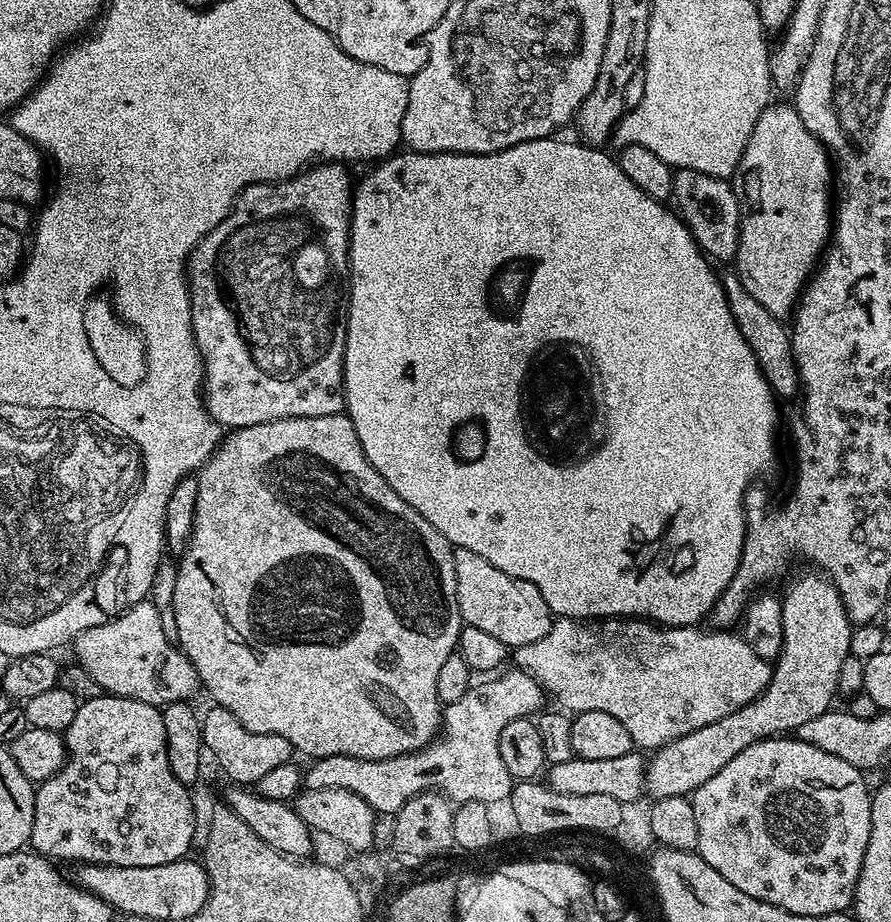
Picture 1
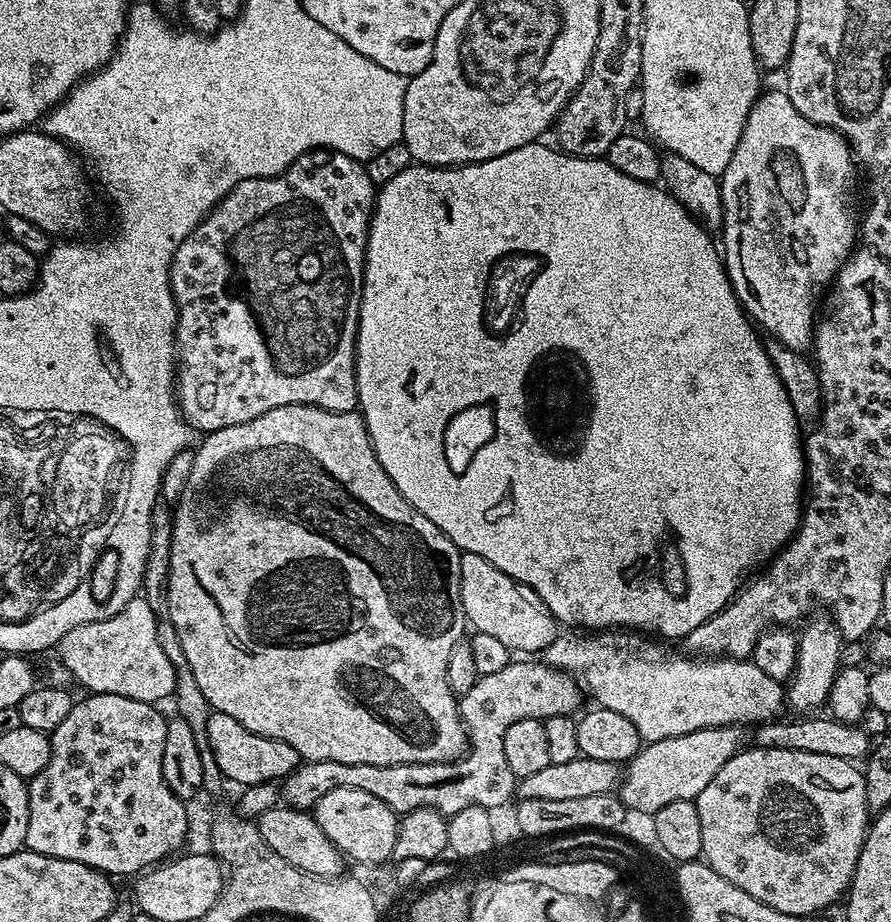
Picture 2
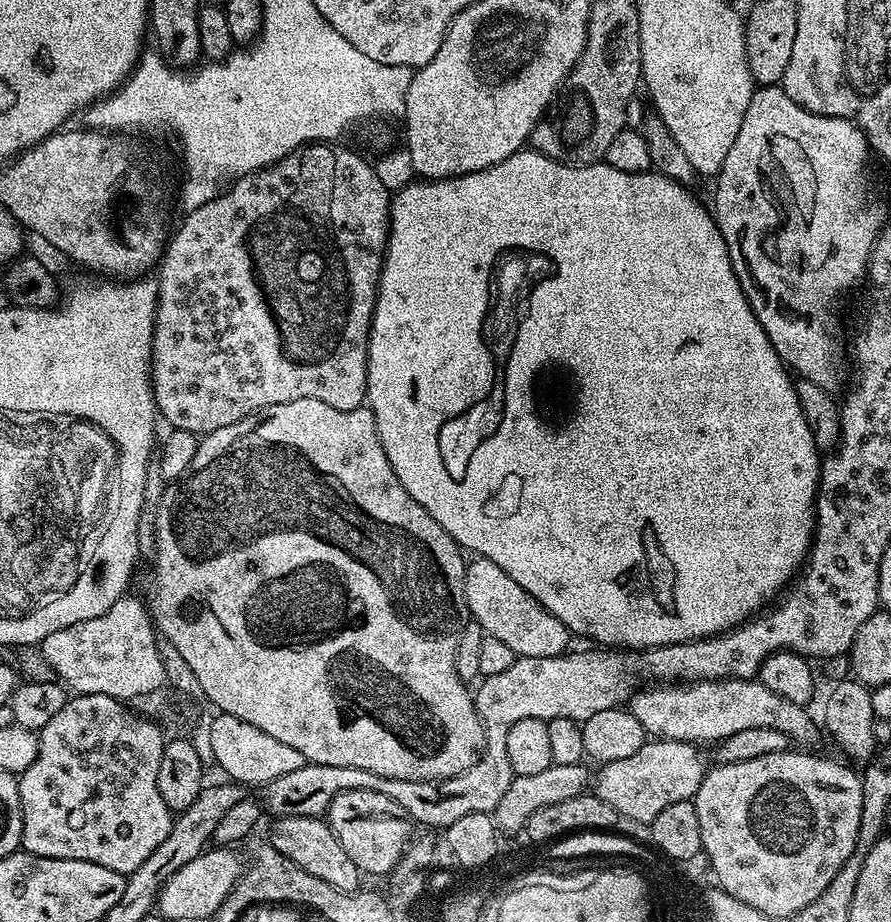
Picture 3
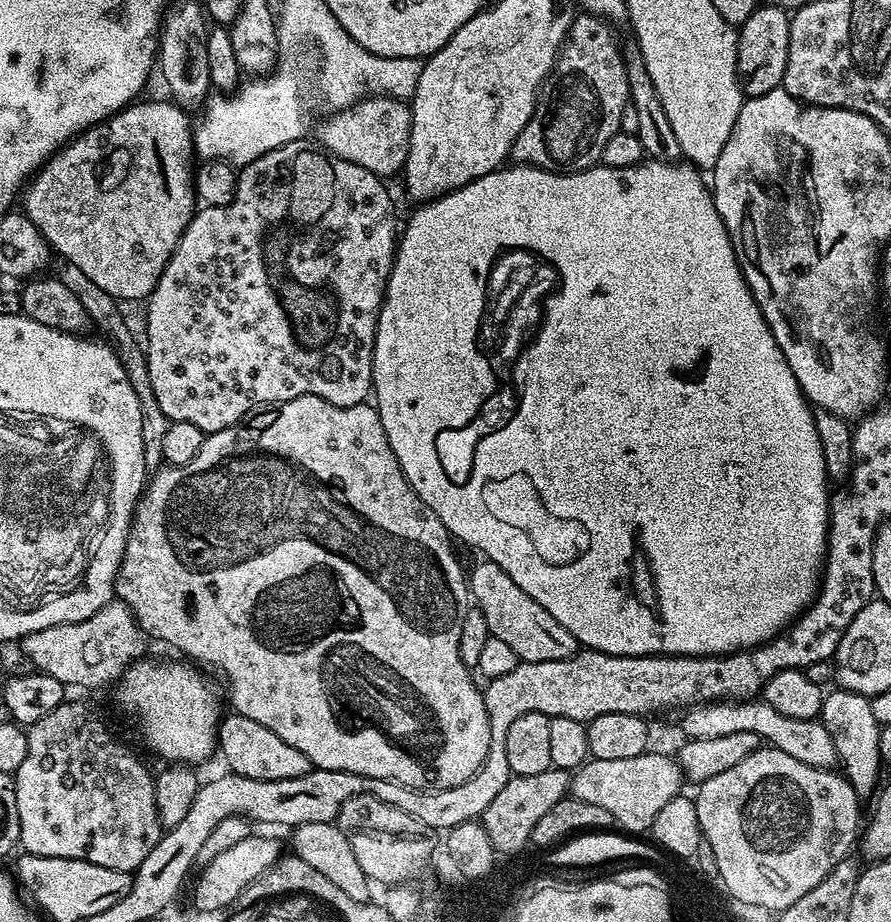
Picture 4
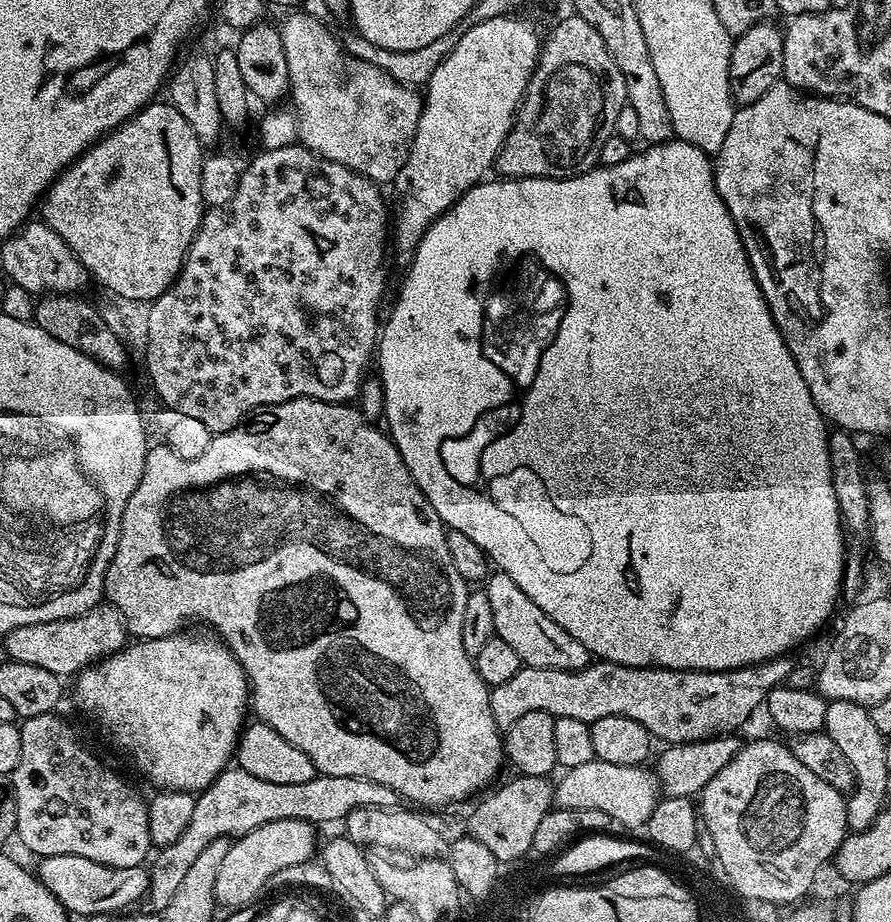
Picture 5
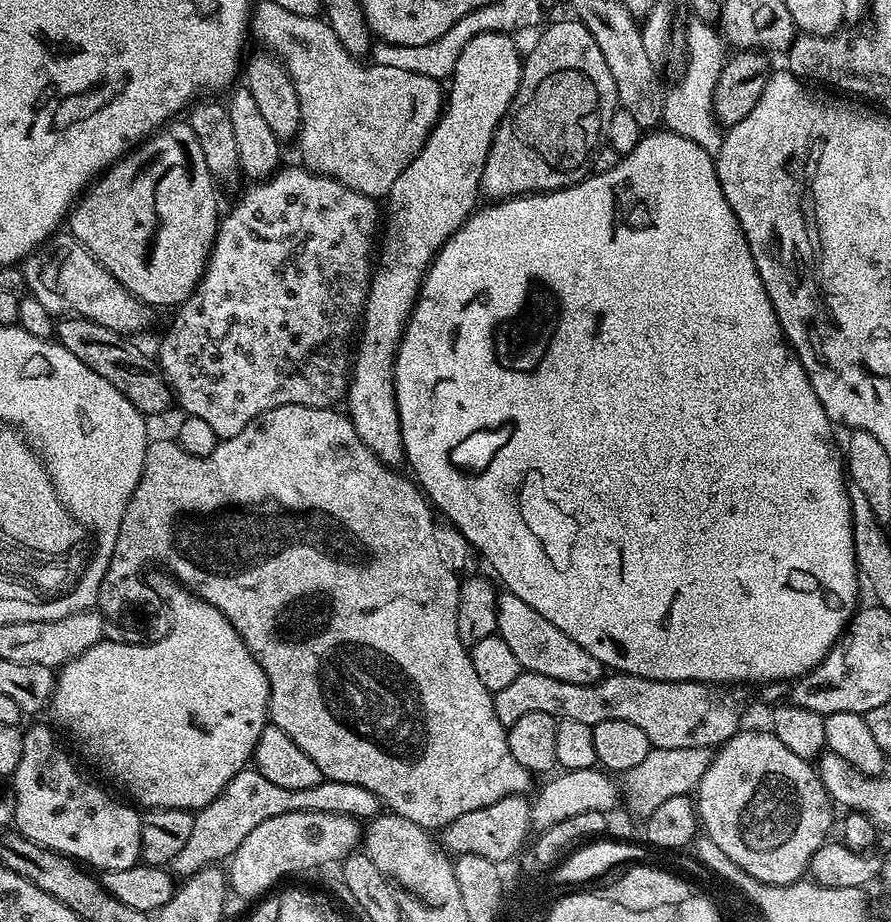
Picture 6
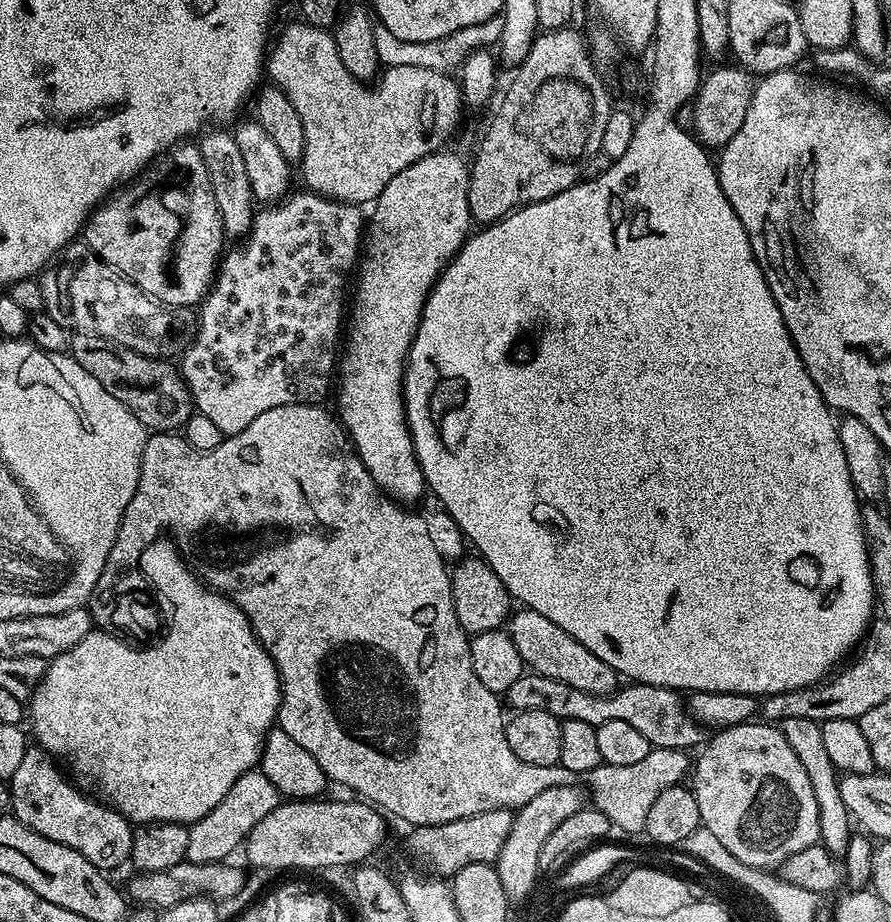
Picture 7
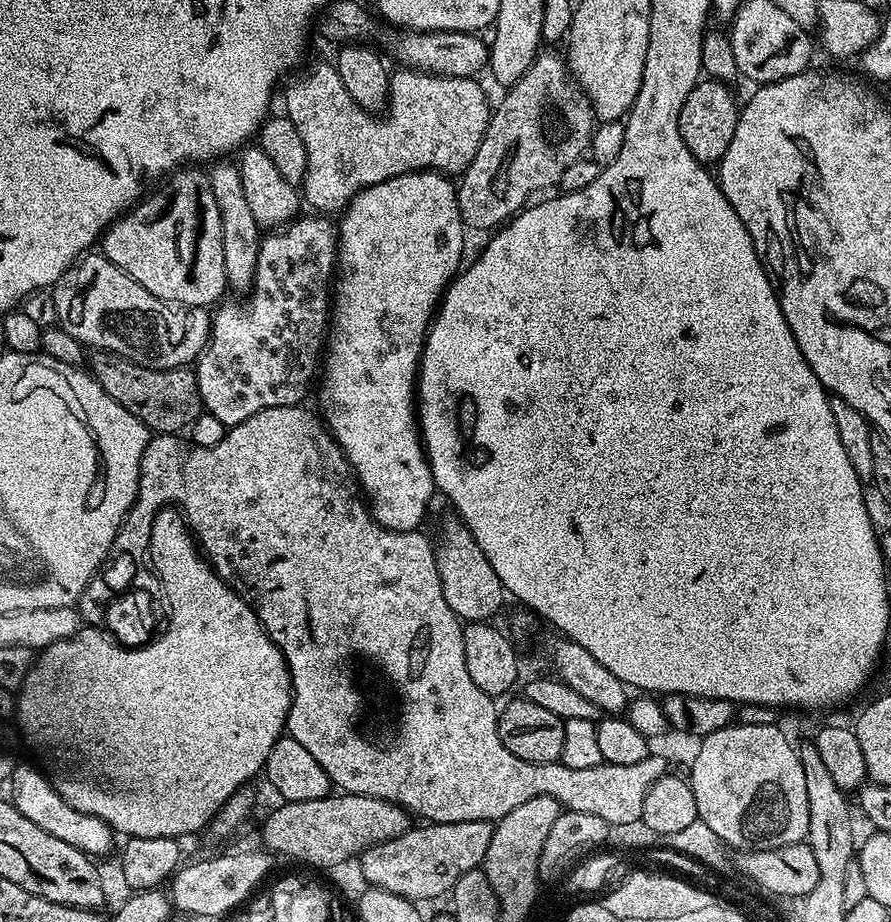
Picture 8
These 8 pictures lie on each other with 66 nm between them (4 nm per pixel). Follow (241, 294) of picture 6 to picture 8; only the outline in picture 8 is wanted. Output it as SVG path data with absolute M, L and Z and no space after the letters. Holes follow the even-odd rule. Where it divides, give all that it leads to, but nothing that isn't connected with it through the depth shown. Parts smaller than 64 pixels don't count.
M320 214L301 215L299 218L283 225L279 230L272 230L267 233L260 241L258 250L258 266L256 267L256 277L247 297L248 305L228 304L225 308L217 307L211 313L212 331L208 333L208 345L206 345L199 356L194 361L194 371L198 382L198 391L201 394L203 411L214 414L218 422L225 426L241 424L246 422L254 414L258 414L267 408L274 406L290 406L291 404L303 405L308 396L308 391L313 391L314 381L322 368L322 353L326 348L326 333L330 327L330 293L334 288L334 269L338 264L338 228L331 219L325 218Z

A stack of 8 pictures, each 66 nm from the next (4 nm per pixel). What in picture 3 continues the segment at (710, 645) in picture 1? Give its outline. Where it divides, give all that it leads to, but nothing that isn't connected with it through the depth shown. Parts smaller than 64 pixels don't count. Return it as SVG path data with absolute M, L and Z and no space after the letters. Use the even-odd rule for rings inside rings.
M753 678L751 680L698 680L695 682L668 682L663 686L648 686L648 688L643 692L643 690L637 691L633 695L630 701L630 710L634 714L634 718L638 718L638 722L642 722L645 733L651 734L653 737L659 738L661 740L686 740L689 742L701 742L700 740L712 740L711 742L719 742L730 734L738 734L738 730L747 730L748 728L757 726L766 726L769 730L782 730L782 734L788 736L789 741L798 743L797 745L804 746L807 740L812 740L816 736L816 728L818 732L818 724L808 717L809 709L802 704L795 704L794 702L787 701L786 698L780 697L778 694L774 693L773 690L767 688L767 686L760 684L759 680Z

